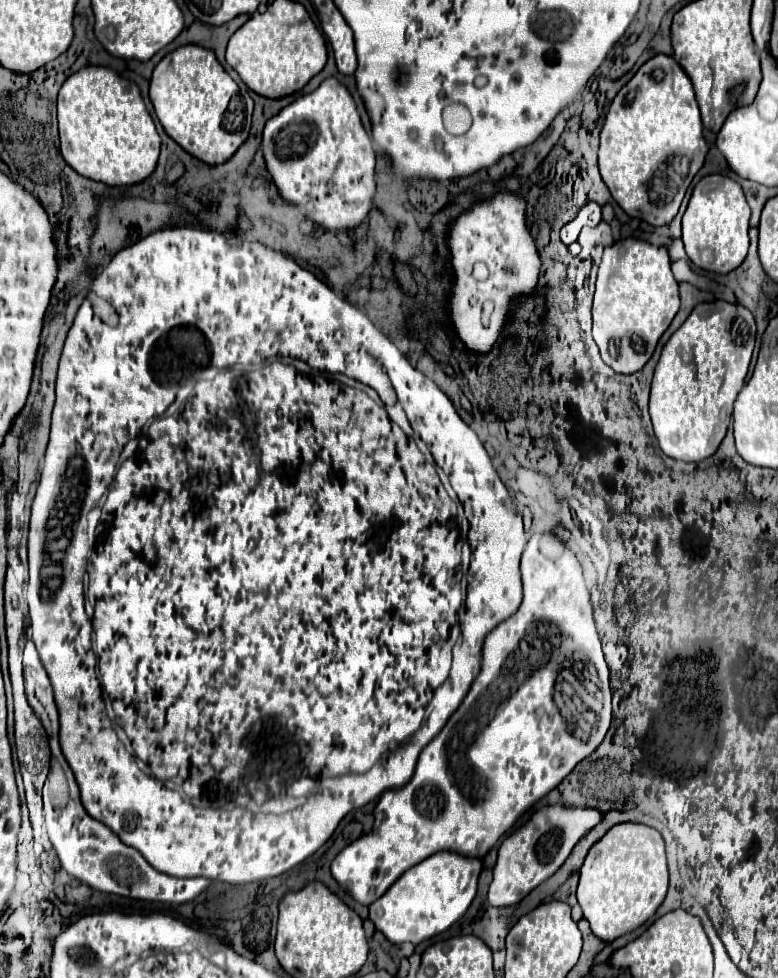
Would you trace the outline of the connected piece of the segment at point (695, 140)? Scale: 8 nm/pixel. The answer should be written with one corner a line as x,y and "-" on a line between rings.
658,54
650,58
634,78
616,94
600,132
600,176
608,186
618,206
632,218
646,220
652,226
670,224
678,214
684,196
650,196
650,182
654,174
672,158
686,156
690,160
686,174
686,188
694,174
702,168
708,144
702,136
700,110
694,88
678,62
670,56

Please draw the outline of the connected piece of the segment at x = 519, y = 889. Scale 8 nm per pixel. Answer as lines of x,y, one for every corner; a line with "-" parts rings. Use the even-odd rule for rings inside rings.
552,804
536,810
526,824
506,836
506,840
500,844
494,880
488,890
488,902
496,908
518,904
564,864
578,840
586,836
602,820
602,816
604,814
600,810
590,806

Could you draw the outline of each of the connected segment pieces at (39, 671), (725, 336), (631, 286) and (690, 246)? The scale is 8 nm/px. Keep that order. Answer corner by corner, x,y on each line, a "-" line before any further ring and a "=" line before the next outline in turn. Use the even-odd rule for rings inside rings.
28,642
24,650
24,682
26,682
26,698
36,716
42,720
48,738
58,738
58,710
54,704
52,686
38,658
36,646
32,642
=
720,300
714,304
698,304
686,318
686,322
666,342
654,372
650,394
650,416
654,434
666,456
682,462
698,462
716,452
730,426
732,404
744,386
754,350
754,338
756,324
750,310
740,304
728,304
=
626,238
618,240
612,246
604,250
602,264
598,270
598,280
596,280
596,294
594,294
594,340
600,348
602,360
618,374
634,374
644,364
650,360
660,336
666,332
670,326
672,318
676,316
680,308
680,298
678,298
678,282
672,276
670,270
670,258
666,248
662,246
652,246
644,240
636,238
=
720,174
704,176
696,184
688,208
682,216
682,240
688,258
702,270
718,274
732,272
742,264
748,254
748,220
750,206
744,198
740,184

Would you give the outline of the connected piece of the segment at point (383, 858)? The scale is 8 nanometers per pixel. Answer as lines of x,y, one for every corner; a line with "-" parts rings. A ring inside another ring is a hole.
544,532
544,534
534,534
528,544
526,544
526,550
522,554
522,584
524,584
524,600
518,608
518,612
514,616
510,616
508,620
504,620
498,628
494,628
488,636
486,636
486,642
484,642
484,650
482,650
482,670
478,674
478,678
474,680
470,692
466,694
464,702
458,706
458,710
450,716
450,720
446,722
446,726
440,730
440,734
420,752
420,758
418,758
418,764
416,764
416,772
412,776
412,780
402,786
402,788
396,788
396,790
388,790
384,792
376,808
374,808
374,830
366,836
360,836
356,842
352,842
350,846
346,846
334,860
332,860
332,876
336,878
336,882
352,894
354,900
358,900
360,904
368,906
372,904
374,900
378,900
408,868
416,866
418,862
426,860
428,856
440,852
440,850
452,850
452,852
458,852
458,854
464,854
464,856
474,856
474,858
484,858
486,852
498,842
500,836
504,836
512,824
526,812
534,806
534,802
538,802
542,796
546,796
550,790
554,790
570,772
572,768
584,760
586,756
590,756
596,746
604,740
608,728
610,728
610,718
612,718
612,696
610,696
610,684
608,684
608,666
604,662
604,654
602,654
602,648
600,648
600,638
598,638
598,632
596,632
596,626
594,626
594,618
592,618
592,602
590,602
590,594
586,590
586,584
584,584
584,576
582,576
582,568
580,568
580,562
576,560
576,556
568,550
568,546
558,538
554,536
552,532
-
572,652
584,652
592,664
596,666
598,670
598,676
600,676
600,682
602,682
602,710
600,710
600,716
598,716
598,728
596,732
590,736
594,740
580,740
580,738
574,738
568,728
566,728
566,722
558,710
558,706
554,704
552,700
552,692
554,692
554,682
556,682
556,676
558,676
558,666
560,662
572,654

